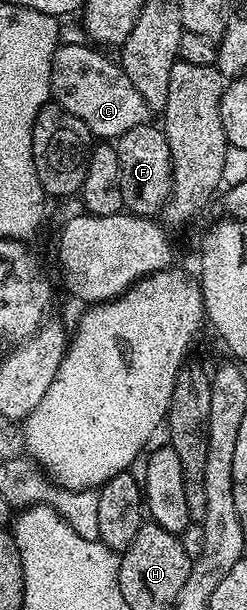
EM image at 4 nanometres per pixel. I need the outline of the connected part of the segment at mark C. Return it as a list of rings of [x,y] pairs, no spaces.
[[[87,42],[79,45],[60,44],[53,54],[51,95],[54,103],[60,104],[69,110],[69,114],[81,118],[81,122],[89,126],[92,137],[111,142],[133,130],[133,126],[148,123],[149,109],[145,98],[137,94],[133,82],[125,78],[123,67],[103,52],[106,51]]]

